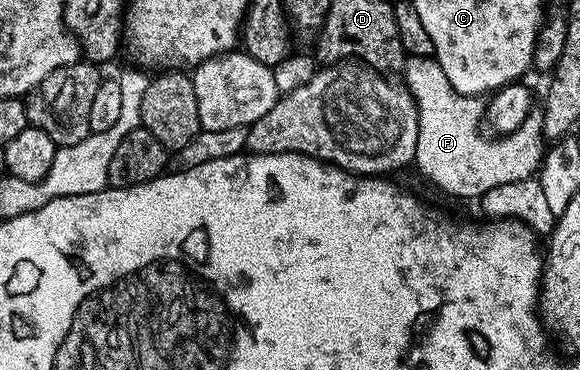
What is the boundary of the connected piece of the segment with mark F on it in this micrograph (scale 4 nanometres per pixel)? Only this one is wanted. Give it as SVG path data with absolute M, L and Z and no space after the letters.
M407 56L401 76L415 99L419 119L414 165L445 193L477 200L491 188L538 173L545 151L542 115L531 114L515 132L486 140L479 133L485 124L484 101L453 90L434 56Z

